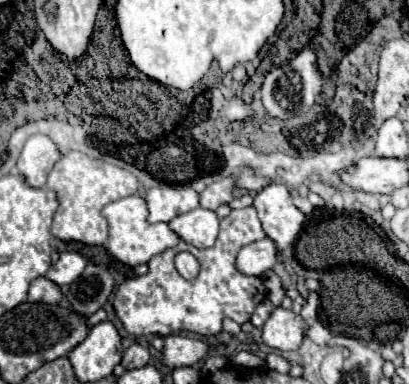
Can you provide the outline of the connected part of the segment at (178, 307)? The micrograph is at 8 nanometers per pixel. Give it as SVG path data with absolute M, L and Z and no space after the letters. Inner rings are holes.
M248 206L248 208L242 208L242 210L232 210L226 218L220 220L220 234L214 242L214 246L210 248L194 248L186 242L178 242L174 248L168 248L160 254L156 254L150 262L148 262L148 274L144 276L134 276L134 278L126 278L114 292L114 312L118 316L118 320L122 322L124 330L128 334L134 334L134 336L150 336L150 334L156 334L156 336L170 336L170 334L180 334L180 332L194 332L194 334L200 334L200 336L216 336L222 332L222 320L224 318L232 318L234 322L238 324L244 324L250 320L254 308L266 300L268 292L266 292L266 286L262 282L262 278L258 276L242 276L236 268L234 268L234 256L238 254L238 248L250 244L250 242L256 242L256 240L262 240L266 234L262 232L262 226L260 226L260 220L256 216L256 208L254 206ZM178 252L190 252L198 258L200 262L200 274L194 278L194 280L184 280L178 270L174 268L174 256Z

